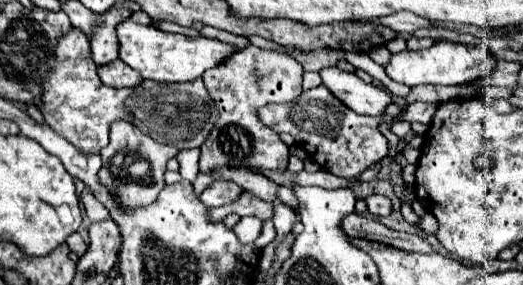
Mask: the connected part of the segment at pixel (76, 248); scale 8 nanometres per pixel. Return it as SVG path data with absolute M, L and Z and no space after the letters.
M72 233L72 235L68 235L66 243L68 243L68 247L70 247L78 257L82 257L82 255L86 253L86 243L84 243L84 239L82 239L80 233Z

